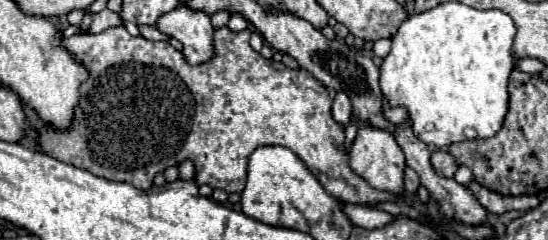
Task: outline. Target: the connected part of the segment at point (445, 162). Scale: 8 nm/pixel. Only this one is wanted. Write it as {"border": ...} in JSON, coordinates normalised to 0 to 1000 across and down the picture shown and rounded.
{"border":[[[792,629],[788,638],[788,696],[792,696],[792,713],[799,721],[799,729],[807,729],[807,738],[828,738],[828,721],[832,721],[832,704],[836,704],[836,688],[832,688],[832,671],[825,663],[825,646],[818,646],[818,629]]]}

